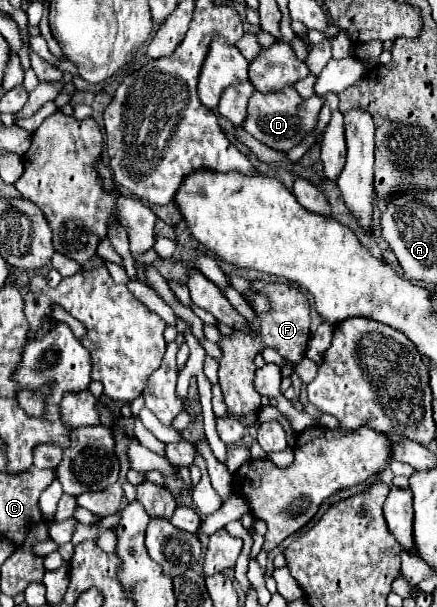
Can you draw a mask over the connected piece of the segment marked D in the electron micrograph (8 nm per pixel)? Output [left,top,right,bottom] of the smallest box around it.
[244,86,324,152]

